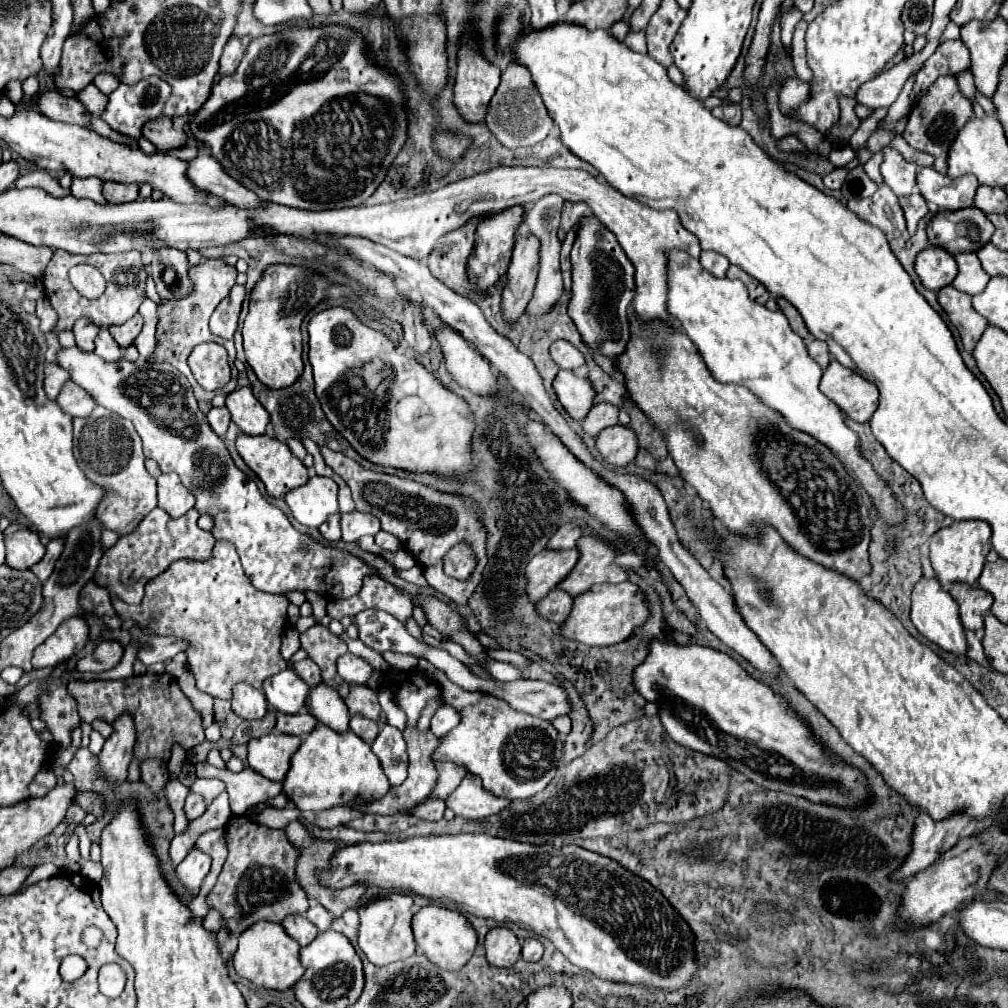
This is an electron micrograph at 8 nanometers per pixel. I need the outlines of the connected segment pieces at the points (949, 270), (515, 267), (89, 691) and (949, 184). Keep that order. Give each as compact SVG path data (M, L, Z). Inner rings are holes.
M926 247L914 259L914 269L922 285L930 291L938 291L950 285L958 273L954 257L942 247Z
M518 235L514 243L512 261L506 273L506 285L502 289L502 317L508 325L518 323L520 315L532 297L532 285L536 285L536 237Z
M168 673L162 675L134 675L122 681L70 681L70 695L78 701L80 717L86 723L102 719L112 725L116 717L128 713L136 725L134 757L140 761L160 759L170 761L172 747L182 745L184 751L204 743L204 727L200 715L192 709L190 701L180 691L176 679Z
M922 167L918 171L916 183L922 197L928 203L934 203L940 209L948 209L948 211L970 207L974 201L974 193L980 185L972 175L952 179L948 175L938 173L934 167Z

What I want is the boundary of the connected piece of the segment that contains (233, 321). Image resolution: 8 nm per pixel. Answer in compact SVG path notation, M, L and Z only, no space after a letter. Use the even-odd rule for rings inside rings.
M234 285L230 295L228 295L230 301L222 301L210 317L212 333L216 333L224 339L232 339L232 335L236 331L236 325L238 325L238 317L240 317L244 297L246 297L246 287L244 285Z

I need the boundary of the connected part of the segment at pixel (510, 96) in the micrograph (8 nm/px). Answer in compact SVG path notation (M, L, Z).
M510 61L506 71L502 71L502 81L496 89L496 95L488 103L486 125L506 149L536 145L554 127L554 121L550 119L546 107L544 107L544 101L542 101L540 93L536 91L536 85L532 83L532 75L528 73L528 69L524 65Z

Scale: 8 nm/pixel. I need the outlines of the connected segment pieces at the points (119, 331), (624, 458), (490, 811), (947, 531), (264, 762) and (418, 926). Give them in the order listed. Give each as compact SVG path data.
M136 313L132 319L128 319L128 321L122 323L122 325L110 325L108 331L112 333L114 341L116 341L120 347L128 347L128 345L132 345L134 337L140 333L142 325L144 325L144 319L142 319L140 313Z
M614 425L596 437L596 449L606 463L614 467L626 467L636 457L638 441L630 427Z
M472 773L464 777L464 781L446 801L448 809L452 809L458 817L466 817L466 819L484 819L504 811L508 805L510 805L510 799L498 797L492 791L486 791L482 787L480 777Z
M978 519L954 521L952 525L938 529L930 539L930 561L942 585L954 581L974 585L982 573L982 565L986 561L988 551L990 551L990 525Z
M268 733L248 741L248 765L272 781L284 781L290 757L298 751L302 739L284 733Z
M436 905L422 907L412 917L412 931L416 937L416 945L424 951L428 961L446 971L462 969L476 949L476 931L468 923L468 919L458 911L450 911L444 907L436 907Z

